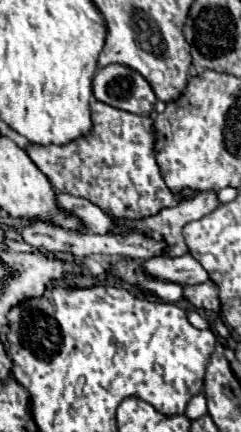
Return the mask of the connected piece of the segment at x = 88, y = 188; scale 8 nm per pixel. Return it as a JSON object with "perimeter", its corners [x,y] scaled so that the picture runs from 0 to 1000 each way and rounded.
{"perimeter":[[[398,227],[373,231],[373,255],[390,287],[373,310],[257,338],[108,333],[108,356],[199,407],[216,431],[241,444],[365,458],[481,505],[589,505],[689,477],[730,477],[763,454],[714,449],[664,407],[639,370],[631,273],[465,250]]]}

